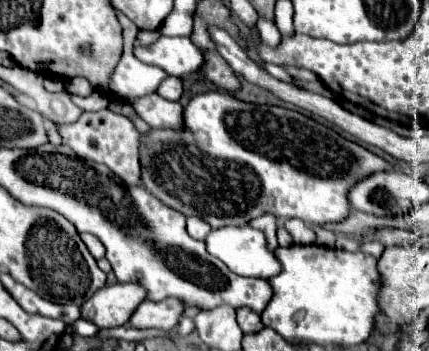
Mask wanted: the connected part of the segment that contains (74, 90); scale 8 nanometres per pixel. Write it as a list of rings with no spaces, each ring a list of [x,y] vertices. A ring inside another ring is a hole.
[[[72,78],[72,80],[66,80],[64,86],[66,86],[66,90],[68,90],[70,94],[78,94],[78,96],[88,96],[88,94],[92,94],[90,82],[84,80],[84,78]]]

